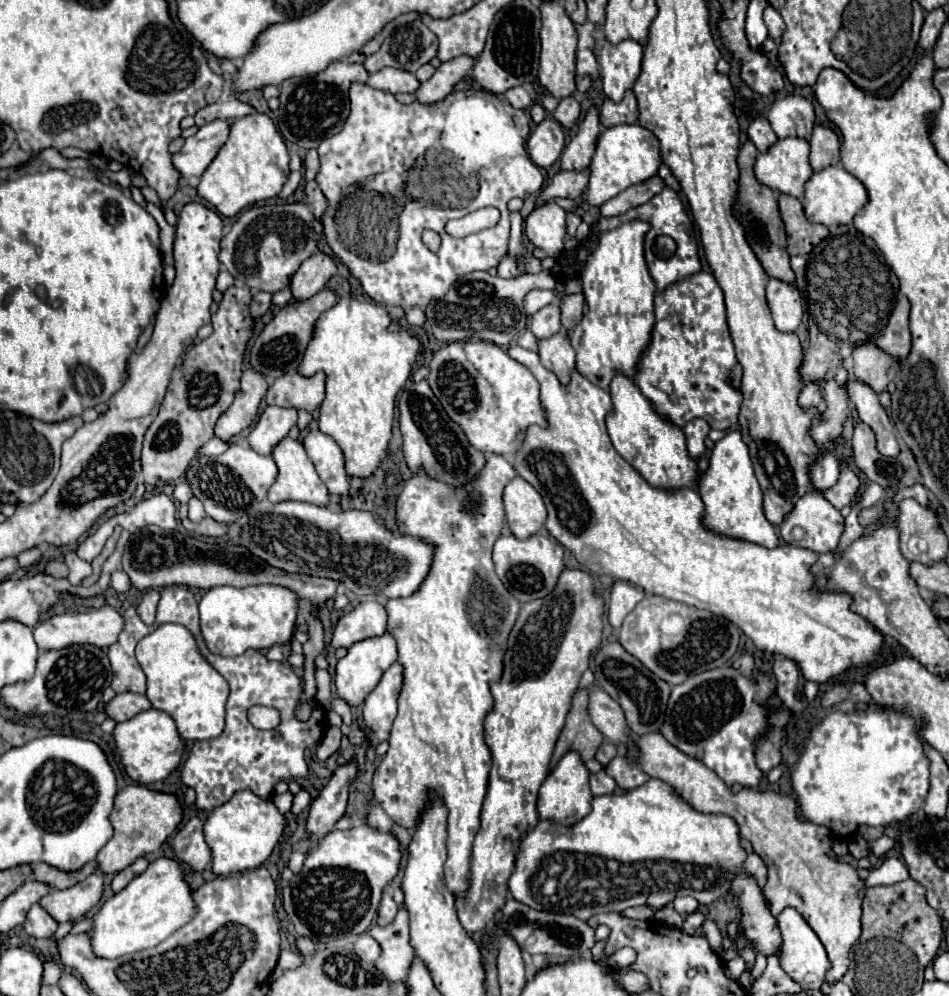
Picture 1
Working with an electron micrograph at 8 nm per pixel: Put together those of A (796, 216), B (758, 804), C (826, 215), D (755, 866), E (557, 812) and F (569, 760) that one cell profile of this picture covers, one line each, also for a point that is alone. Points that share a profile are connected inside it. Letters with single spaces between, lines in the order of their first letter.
A
B
C
D
E F

